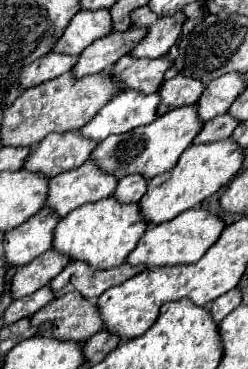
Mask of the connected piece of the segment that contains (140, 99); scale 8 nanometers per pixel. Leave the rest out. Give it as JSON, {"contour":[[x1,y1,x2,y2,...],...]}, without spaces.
{"contour":[[120,92,88,122,80,128,84,138,94,142,104,140,110,134,124,134,138,126,146,126,156,118,158,94,140,94,140,92]]}

